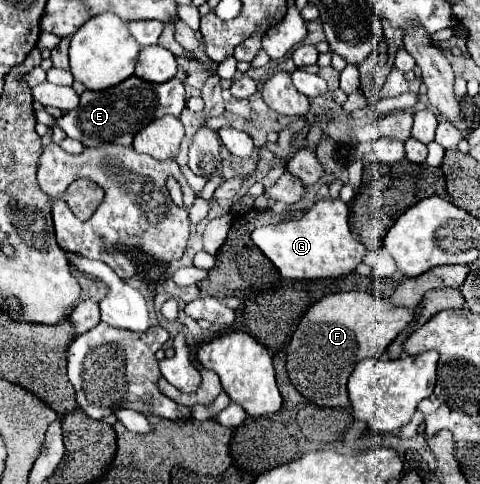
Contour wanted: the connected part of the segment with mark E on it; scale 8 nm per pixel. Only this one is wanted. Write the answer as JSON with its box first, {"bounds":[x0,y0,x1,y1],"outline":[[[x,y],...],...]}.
{"bounds":[57,76,185,146],"outline":[[[131,76],[125,82],[101,92],[85,90],[81,94],[79,106],[63,114],[57,120],[57,126],[69,138],[79,140],[83,146],[101,146],[105,142],[131,146],[135,134],[155,118],[161,118],[165,114],[179,116],[185,106],[183,102],[185,102],[185,86],[179,78],[171,78],[169,82],[163,84],[151,84],[137,76]]]}

